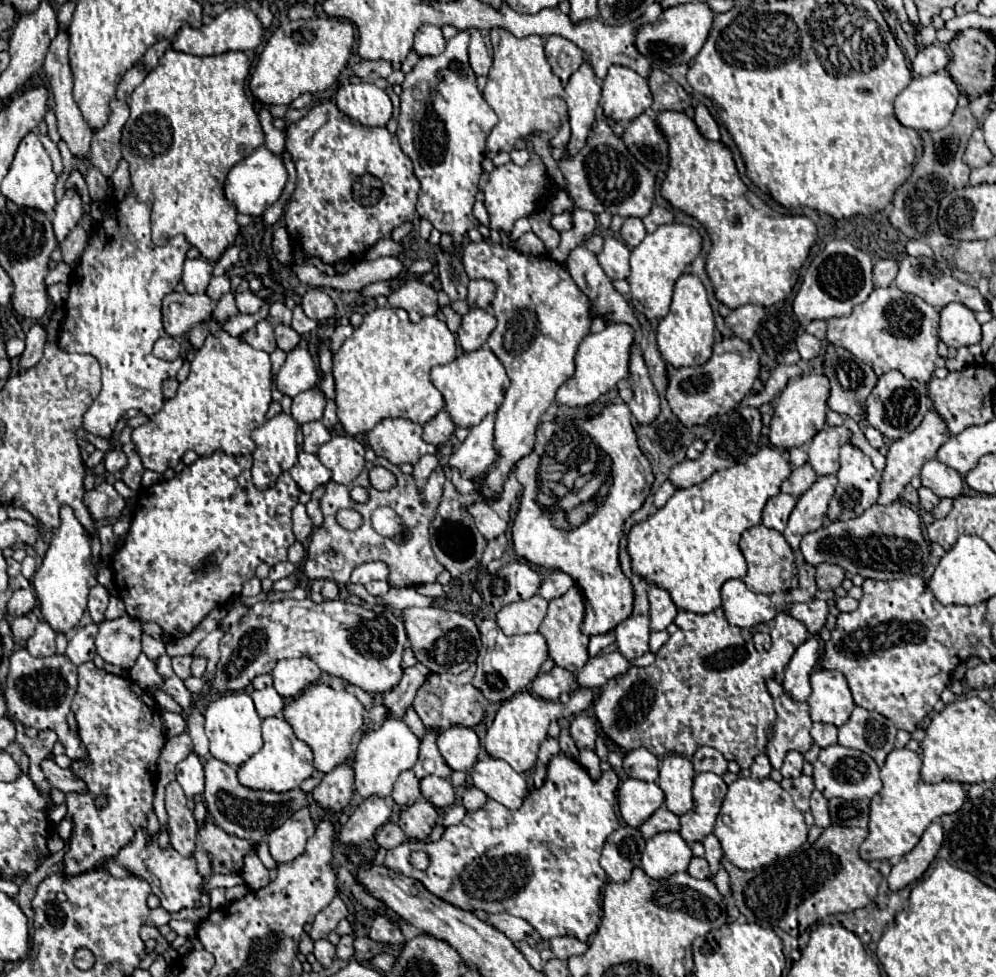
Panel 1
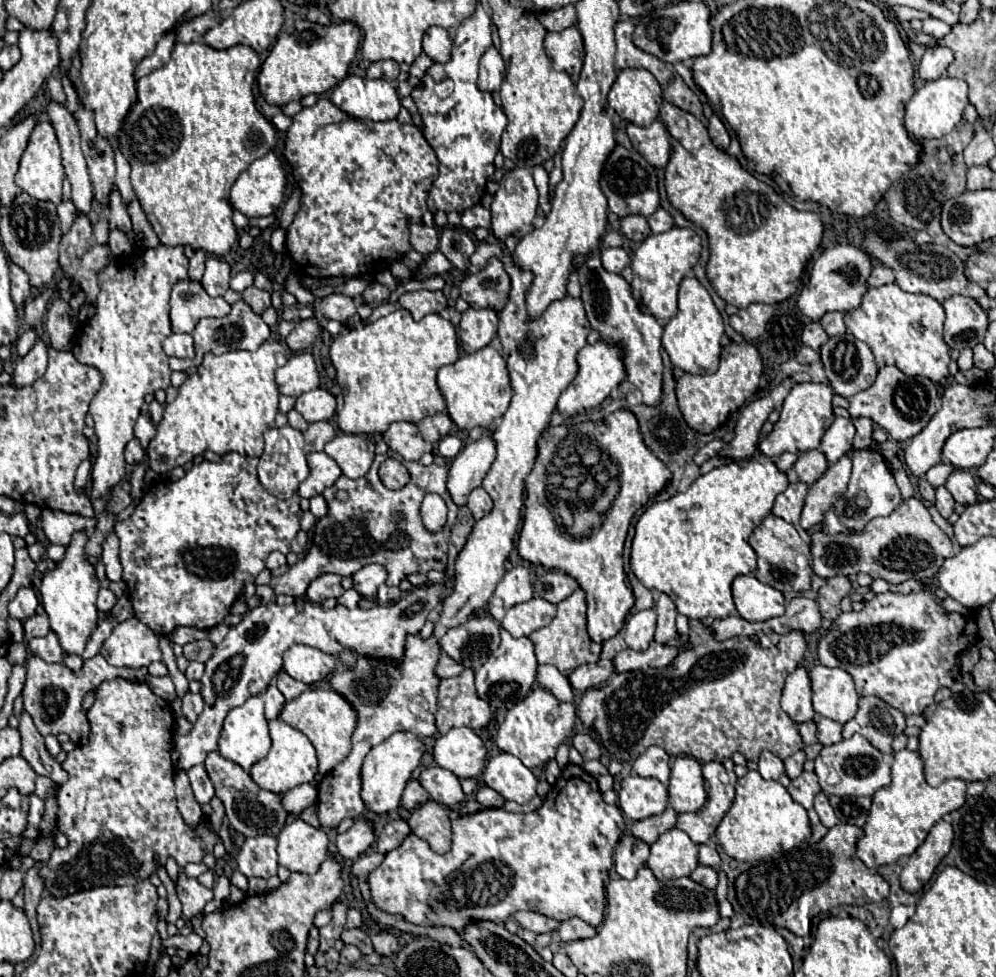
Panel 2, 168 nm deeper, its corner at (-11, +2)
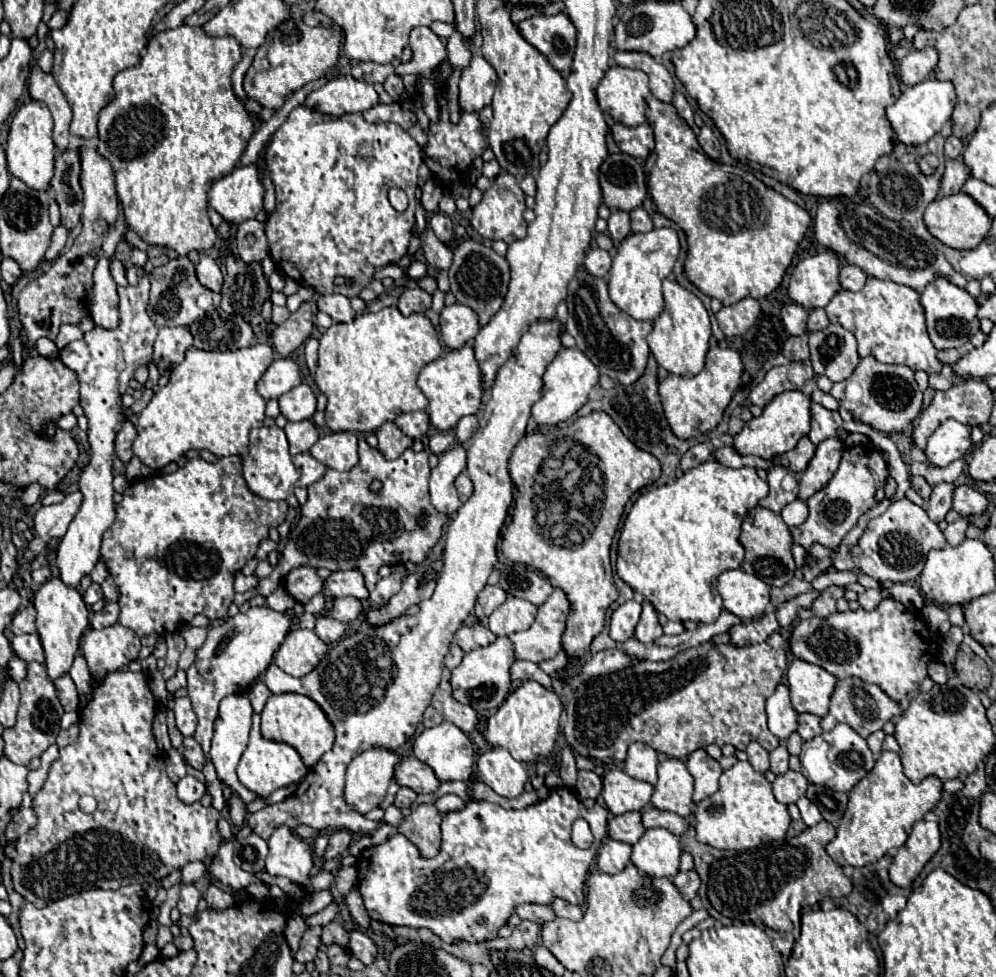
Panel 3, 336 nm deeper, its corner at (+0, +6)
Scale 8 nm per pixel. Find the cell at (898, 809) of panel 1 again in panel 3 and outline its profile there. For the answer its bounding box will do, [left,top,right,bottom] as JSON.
[826,751,942,867]

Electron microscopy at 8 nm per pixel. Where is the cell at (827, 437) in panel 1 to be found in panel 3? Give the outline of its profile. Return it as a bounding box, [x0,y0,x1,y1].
[810,403,842,445]

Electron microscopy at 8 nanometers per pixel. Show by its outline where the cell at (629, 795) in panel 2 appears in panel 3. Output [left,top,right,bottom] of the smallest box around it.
[602,769,654,815]

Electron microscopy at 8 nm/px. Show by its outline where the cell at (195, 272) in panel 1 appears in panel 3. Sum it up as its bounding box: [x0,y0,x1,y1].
[196,253,222,291]

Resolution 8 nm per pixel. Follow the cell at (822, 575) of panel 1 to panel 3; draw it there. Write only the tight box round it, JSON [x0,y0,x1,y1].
[812,587,844,617]

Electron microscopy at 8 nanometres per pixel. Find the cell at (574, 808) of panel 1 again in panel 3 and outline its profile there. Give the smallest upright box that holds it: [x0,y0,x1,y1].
[358,787,608,943]

